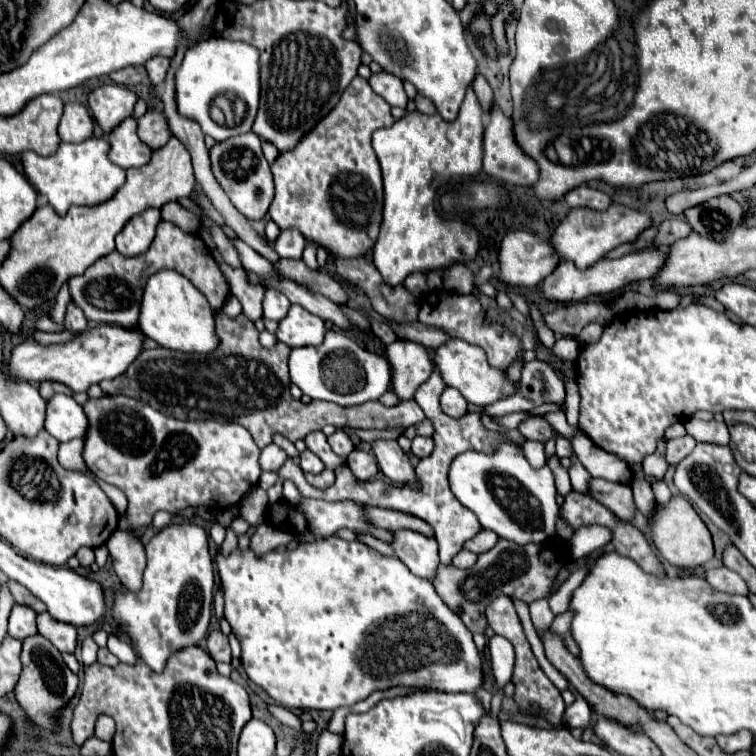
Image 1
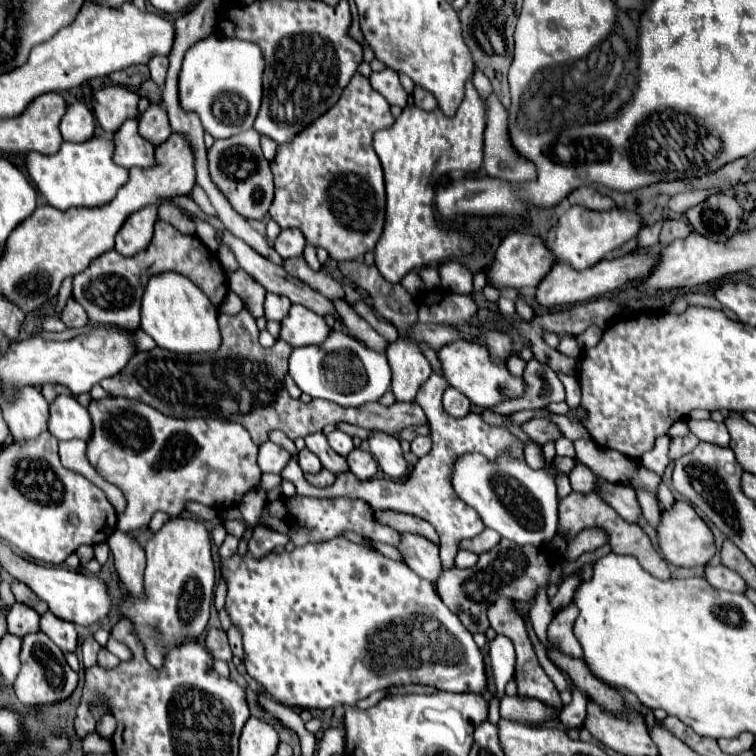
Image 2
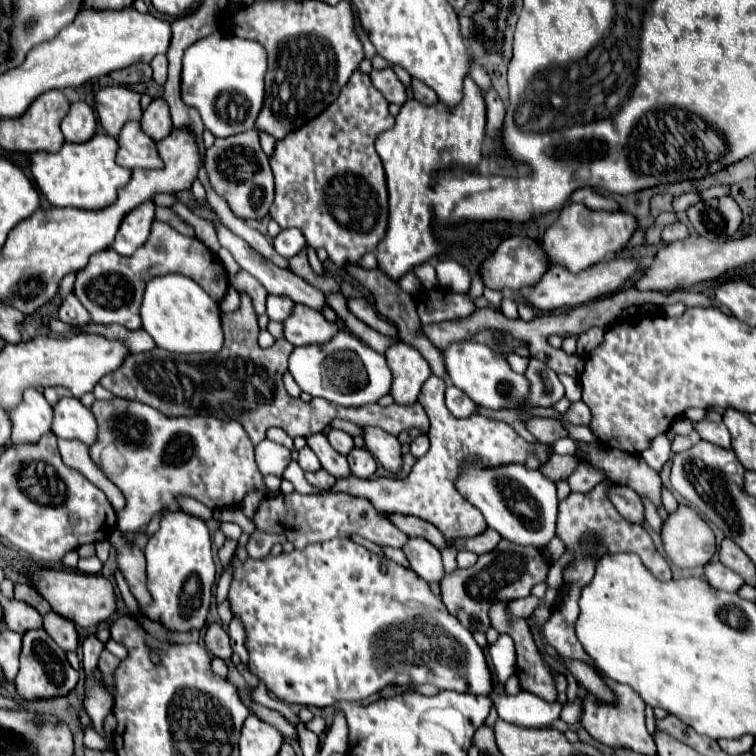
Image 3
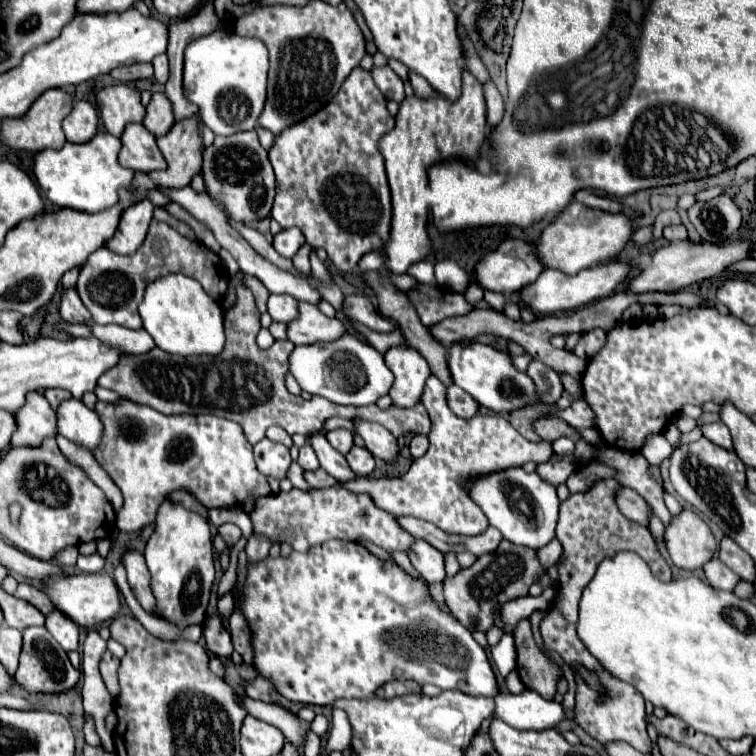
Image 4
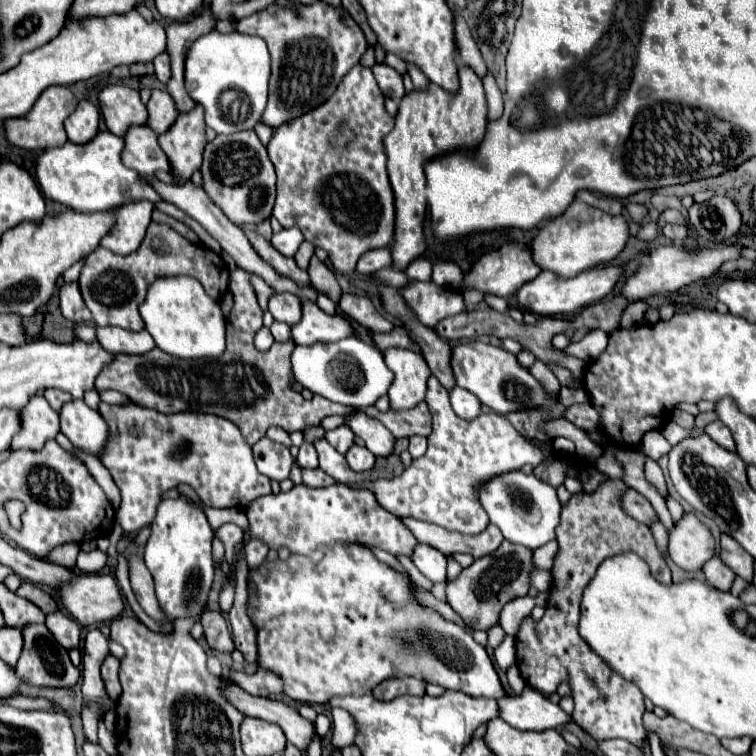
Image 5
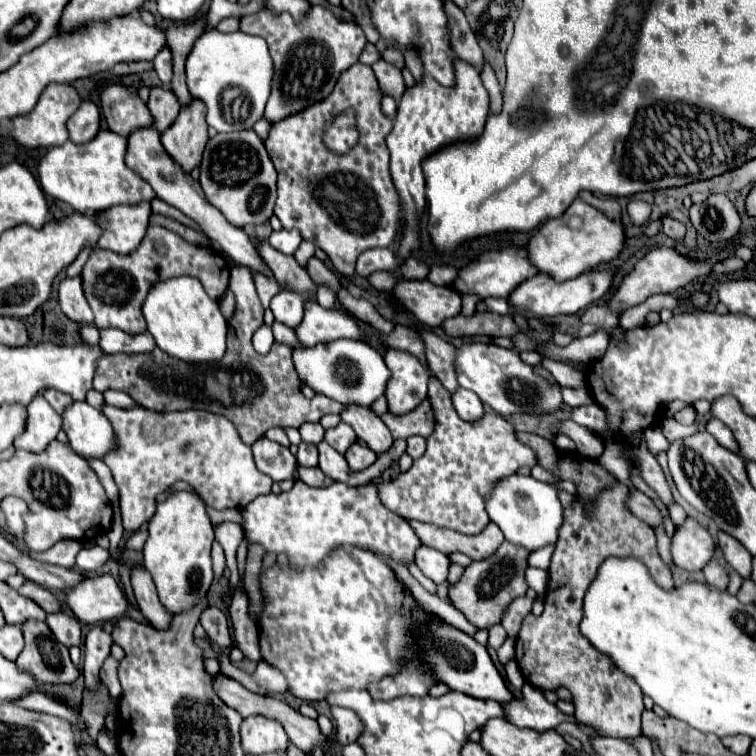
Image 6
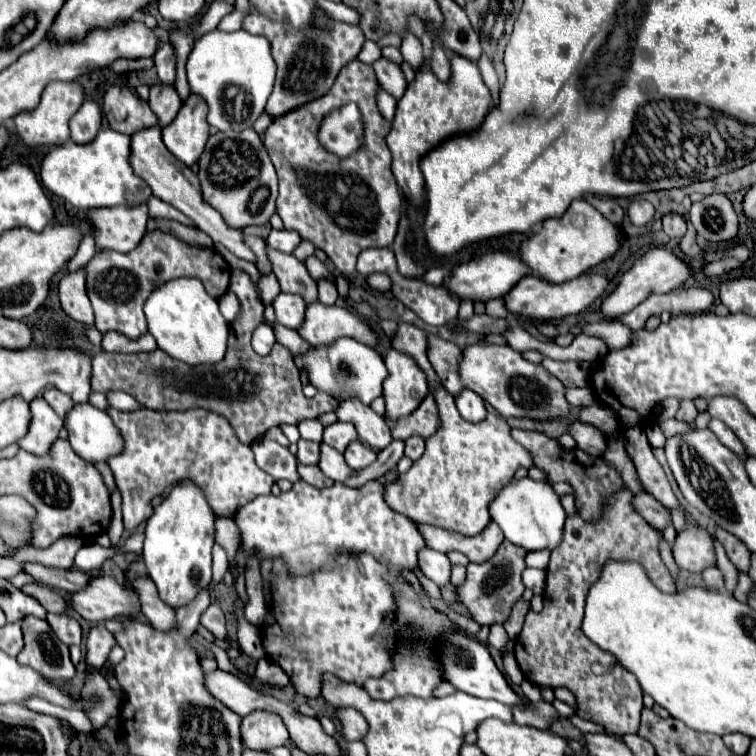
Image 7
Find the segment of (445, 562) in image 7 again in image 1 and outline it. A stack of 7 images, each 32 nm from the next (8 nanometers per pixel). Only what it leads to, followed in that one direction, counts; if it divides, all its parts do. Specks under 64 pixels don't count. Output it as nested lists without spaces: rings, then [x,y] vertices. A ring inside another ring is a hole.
[[[394,532],[390,546],[416,576],[422,576],[426,580],[432,580],[436,576],[436,570],[440,566],[436,540],[426,538],[418,532]]]

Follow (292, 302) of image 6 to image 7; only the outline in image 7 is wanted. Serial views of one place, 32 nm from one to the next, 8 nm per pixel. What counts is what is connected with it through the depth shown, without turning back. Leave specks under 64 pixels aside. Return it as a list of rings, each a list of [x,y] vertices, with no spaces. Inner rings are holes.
[[[278,294],[276,302],[274,302],[274,310],[276,310],[276,322],[298,330],[304,324],[304,316],[306,316],[306,304],[300,296],[296,294]]]

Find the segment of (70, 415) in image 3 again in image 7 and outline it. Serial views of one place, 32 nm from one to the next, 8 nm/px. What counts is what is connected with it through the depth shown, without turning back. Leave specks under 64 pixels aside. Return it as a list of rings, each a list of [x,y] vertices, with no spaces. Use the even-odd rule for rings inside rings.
[[[76,404],[66,416],[66,428],[74,452],[90,464],[108,462],[124,450],[124,438],[112,418],[92,404]]]

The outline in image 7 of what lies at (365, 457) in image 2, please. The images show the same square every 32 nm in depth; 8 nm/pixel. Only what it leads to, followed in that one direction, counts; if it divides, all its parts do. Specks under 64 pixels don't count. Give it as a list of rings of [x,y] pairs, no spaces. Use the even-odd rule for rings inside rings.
[[[354,440],[348,444],[346,452],[344,452],[344,458],[346,458],[346,464],[354,470],[362,470],[366,466],[370,466],[374,460],[376,460],[376,454],[366,448],[360,440]]]

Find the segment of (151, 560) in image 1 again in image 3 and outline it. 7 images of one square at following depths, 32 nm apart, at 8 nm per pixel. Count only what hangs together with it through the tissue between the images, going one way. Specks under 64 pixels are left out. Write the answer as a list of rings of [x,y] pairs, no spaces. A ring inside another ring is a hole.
[[[182,508],[176,512],[162,510],[160,528],[150,536],[144,554],[148,560],[148,590],[152,594],[152,604],[142,608],[142,614],[162,622],[172,630],[202,630],[206,626],[216,572],[212,560],[212,540],[206,522],[184,512]]]

